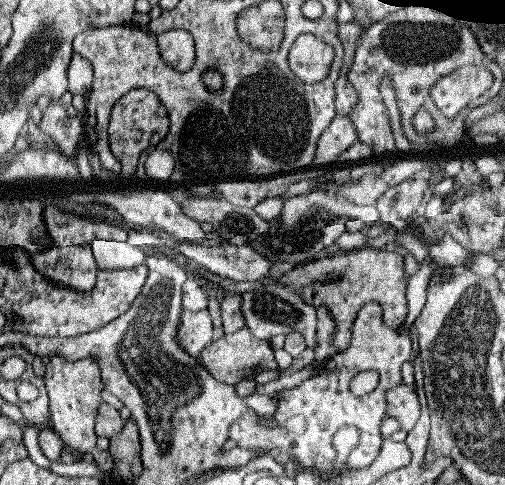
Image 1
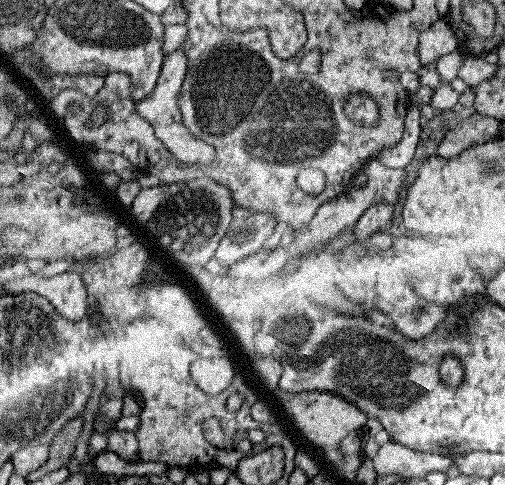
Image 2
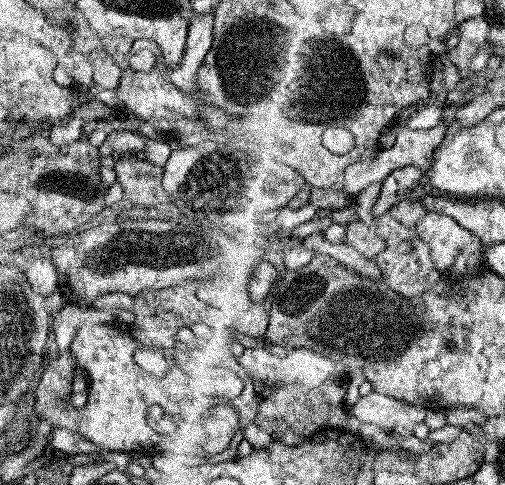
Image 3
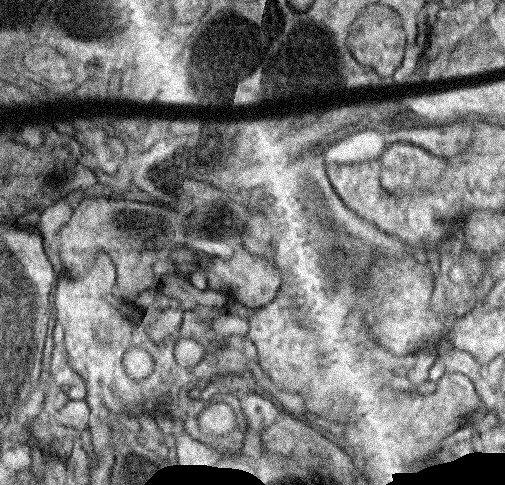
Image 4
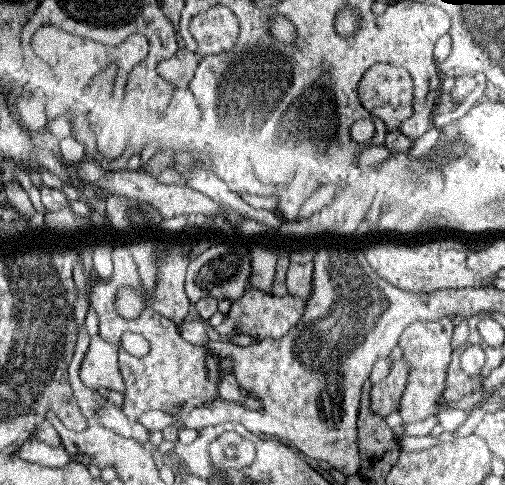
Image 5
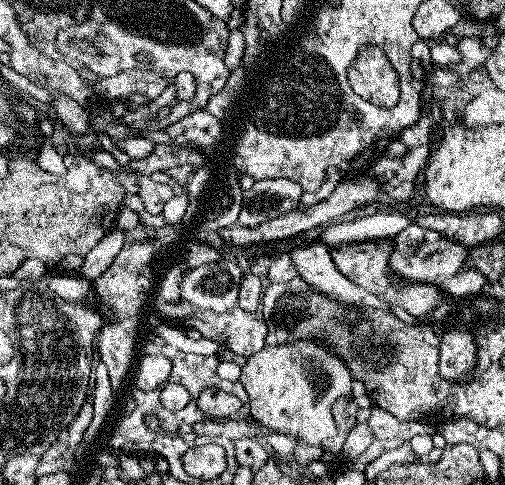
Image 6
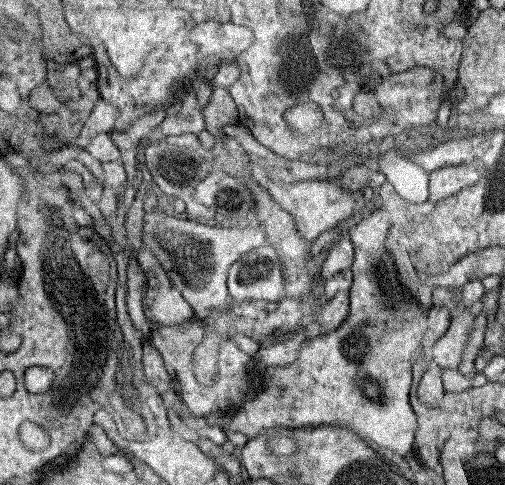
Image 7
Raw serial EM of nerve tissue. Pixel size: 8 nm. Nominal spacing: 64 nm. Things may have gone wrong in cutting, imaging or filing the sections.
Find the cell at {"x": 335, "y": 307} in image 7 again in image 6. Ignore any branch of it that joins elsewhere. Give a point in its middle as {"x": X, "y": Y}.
{"x": 245, "y": 333}

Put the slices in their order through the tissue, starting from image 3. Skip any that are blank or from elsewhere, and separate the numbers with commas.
3, 2, 6, 4, 1, 5, 7

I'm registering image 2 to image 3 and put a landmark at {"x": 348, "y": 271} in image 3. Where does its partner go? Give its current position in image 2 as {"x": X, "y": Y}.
{"x": 337, "y": 310}

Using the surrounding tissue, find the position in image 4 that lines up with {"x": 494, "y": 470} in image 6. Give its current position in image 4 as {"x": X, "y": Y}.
{"x": 489, "y": 400}

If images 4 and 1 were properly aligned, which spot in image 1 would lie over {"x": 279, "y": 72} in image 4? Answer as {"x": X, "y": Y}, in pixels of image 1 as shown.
{"x": 235, "y": 150}

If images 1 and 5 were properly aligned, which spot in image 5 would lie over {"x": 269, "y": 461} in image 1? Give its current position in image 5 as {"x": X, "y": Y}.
{"x": 227, "y": 422}

